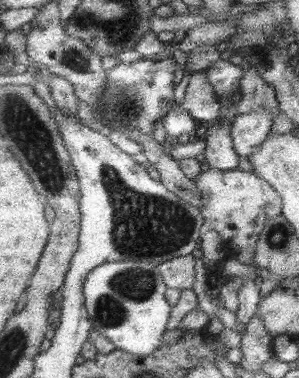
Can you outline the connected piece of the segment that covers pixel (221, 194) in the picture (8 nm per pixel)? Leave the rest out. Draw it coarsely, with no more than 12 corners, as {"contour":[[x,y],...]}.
{"contour":[[256,172],[194,178],[204,225],[227,259],[250,263],[283,198]]}

